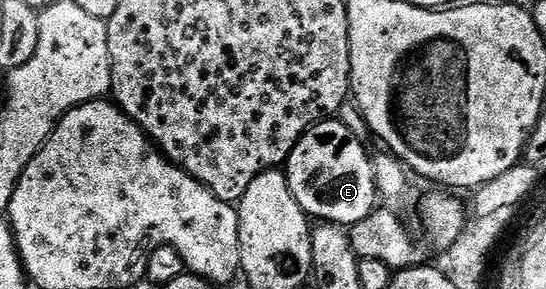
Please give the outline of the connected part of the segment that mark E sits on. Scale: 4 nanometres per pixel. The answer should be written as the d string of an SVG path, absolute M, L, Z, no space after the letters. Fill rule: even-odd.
M338 118L322 120L311 129L288 156L288 185L302 210L317 221L351 226L362 222L378 204L373 157L368 156L365 141L358 139Z

